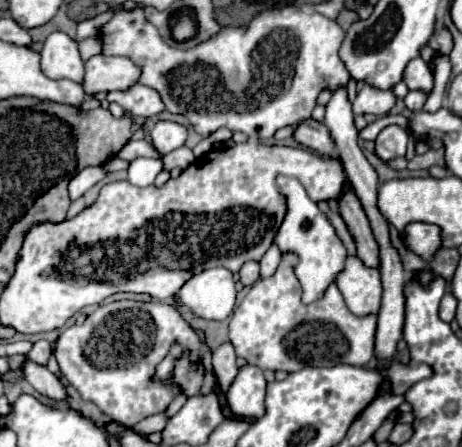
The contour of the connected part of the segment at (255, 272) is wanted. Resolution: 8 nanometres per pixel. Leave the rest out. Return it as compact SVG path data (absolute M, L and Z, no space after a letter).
M246 262L240 268L240 282L244 286L252 286L258 278L260 278L260 266L258 266L258 262Z

